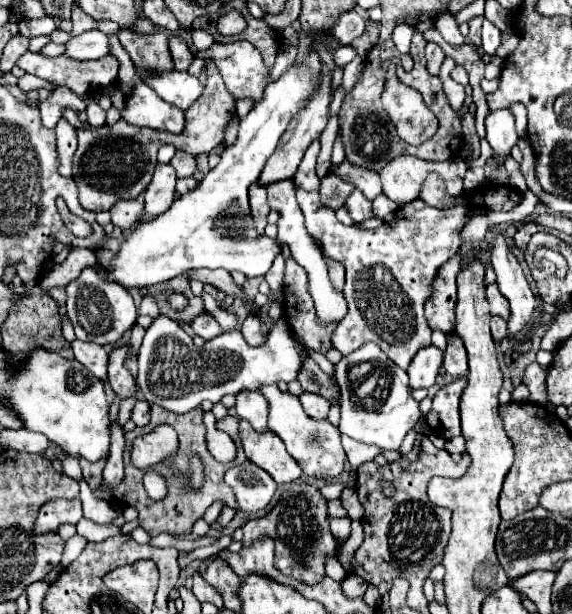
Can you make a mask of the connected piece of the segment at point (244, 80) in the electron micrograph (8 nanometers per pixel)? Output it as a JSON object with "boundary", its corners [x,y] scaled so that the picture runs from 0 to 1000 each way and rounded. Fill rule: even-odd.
{"boundary":[[[414,65],[404,72],[372,72],[348,91],[372,94],[386,114],[397,147],[411,160],[453,163],[460,156],[470,114],[460,107],[456,88],[439,68]]]}

